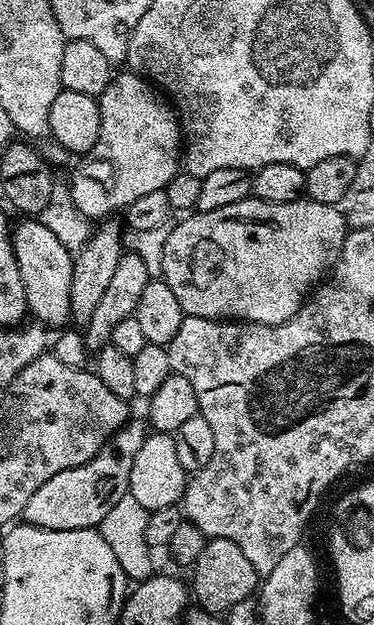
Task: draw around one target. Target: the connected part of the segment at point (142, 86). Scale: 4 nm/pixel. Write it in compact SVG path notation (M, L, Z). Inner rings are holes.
M115 73L108 88L98 95L100 140L96 140L94 147L79 161L82 163L75 168L74 175L68 179L76 208L80 208L80 212L92 220L109 219L117 210L118 213L125 211L132 200L140 200L140 196L147 192L165 190L167 184L180 173L180 163L184 158L184 139L175 107L141 74L125 73Z

